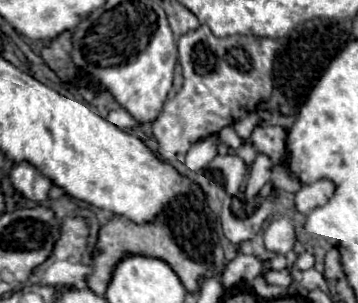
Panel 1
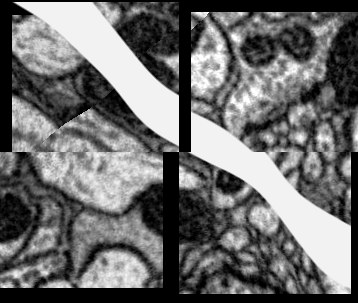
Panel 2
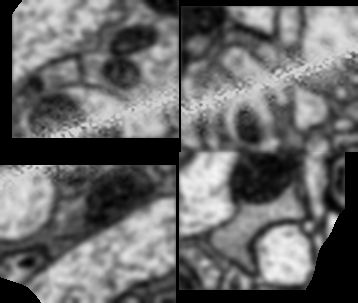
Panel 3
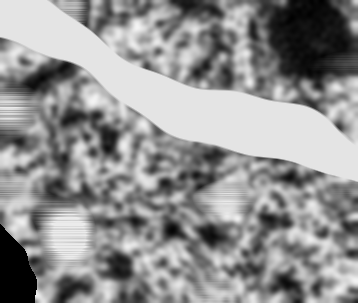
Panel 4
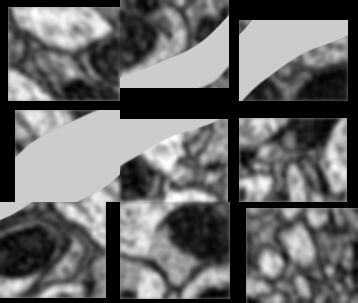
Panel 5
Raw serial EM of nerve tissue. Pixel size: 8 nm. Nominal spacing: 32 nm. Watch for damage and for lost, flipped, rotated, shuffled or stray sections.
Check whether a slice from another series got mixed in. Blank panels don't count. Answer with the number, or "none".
4

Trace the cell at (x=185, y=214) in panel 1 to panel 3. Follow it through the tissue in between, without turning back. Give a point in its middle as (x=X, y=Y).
(x=266, y=186)

